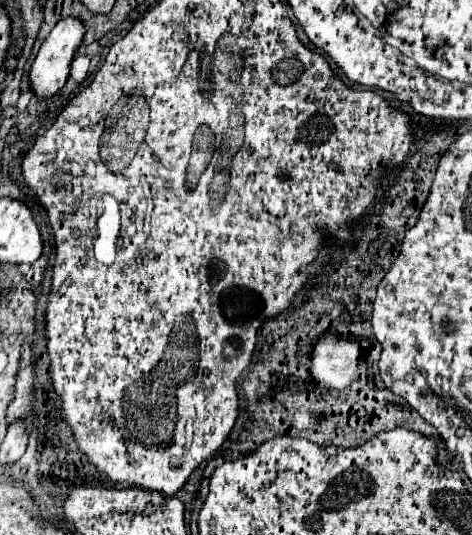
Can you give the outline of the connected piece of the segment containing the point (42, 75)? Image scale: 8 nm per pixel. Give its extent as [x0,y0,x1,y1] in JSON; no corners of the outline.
[29,18,83,100]

